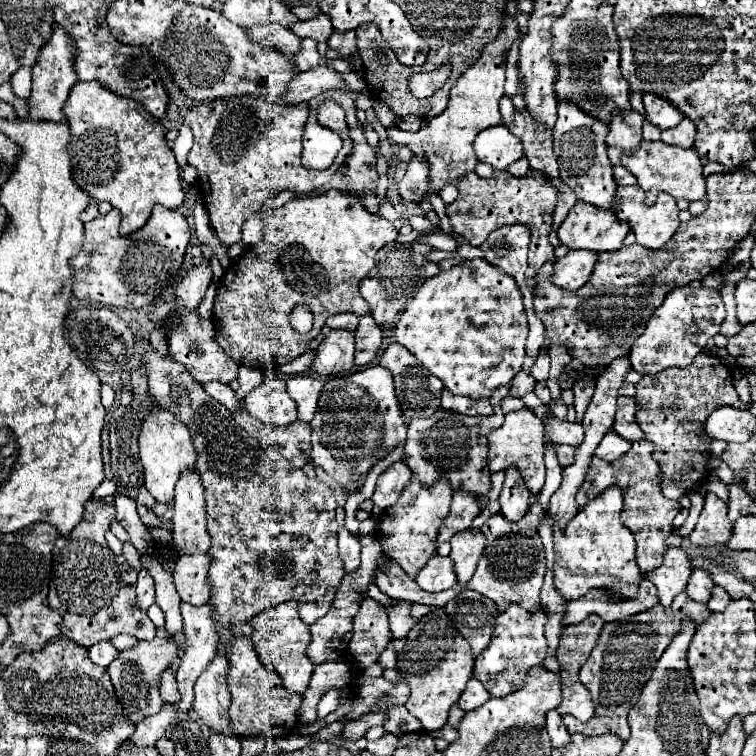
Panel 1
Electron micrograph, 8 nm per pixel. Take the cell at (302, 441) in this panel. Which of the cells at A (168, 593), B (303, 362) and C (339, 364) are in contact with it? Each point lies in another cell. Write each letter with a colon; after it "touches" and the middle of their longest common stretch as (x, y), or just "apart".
A: apart
B: apart
C: apart

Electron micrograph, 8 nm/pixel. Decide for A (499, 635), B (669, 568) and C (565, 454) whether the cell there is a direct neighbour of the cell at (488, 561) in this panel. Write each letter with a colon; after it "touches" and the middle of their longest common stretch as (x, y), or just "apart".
A: touches (521, 607)
B: apart
C: apart

